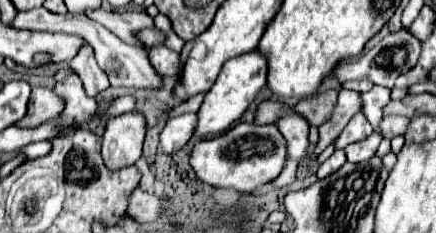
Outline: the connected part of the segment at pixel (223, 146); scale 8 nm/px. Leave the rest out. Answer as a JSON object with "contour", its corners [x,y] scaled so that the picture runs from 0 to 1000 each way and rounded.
{"contour":[[[546,528],[500,588],[450,614],[436,665],[436,708],[450,734],[454,768],[477,794],[528,803],[546,828],[578,828],[642,751],[656,708],[656,674],[656,605],[633,536]]]}

